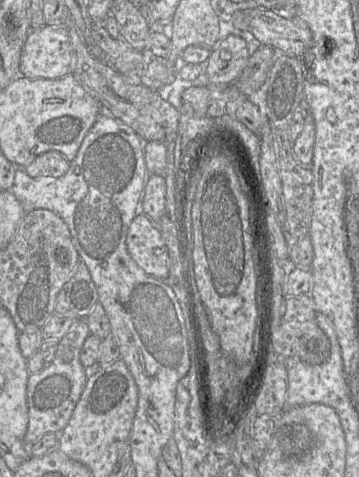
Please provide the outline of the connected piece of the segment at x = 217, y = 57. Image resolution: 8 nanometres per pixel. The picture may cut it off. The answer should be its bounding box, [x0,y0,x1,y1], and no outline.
[206,34,253,85]

